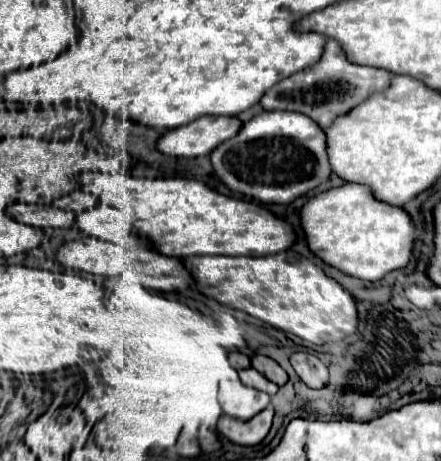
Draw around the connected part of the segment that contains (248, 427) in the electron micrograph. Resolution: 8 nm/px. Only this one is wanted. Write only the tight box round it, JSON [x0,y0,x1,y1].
[218,409,274,445]

